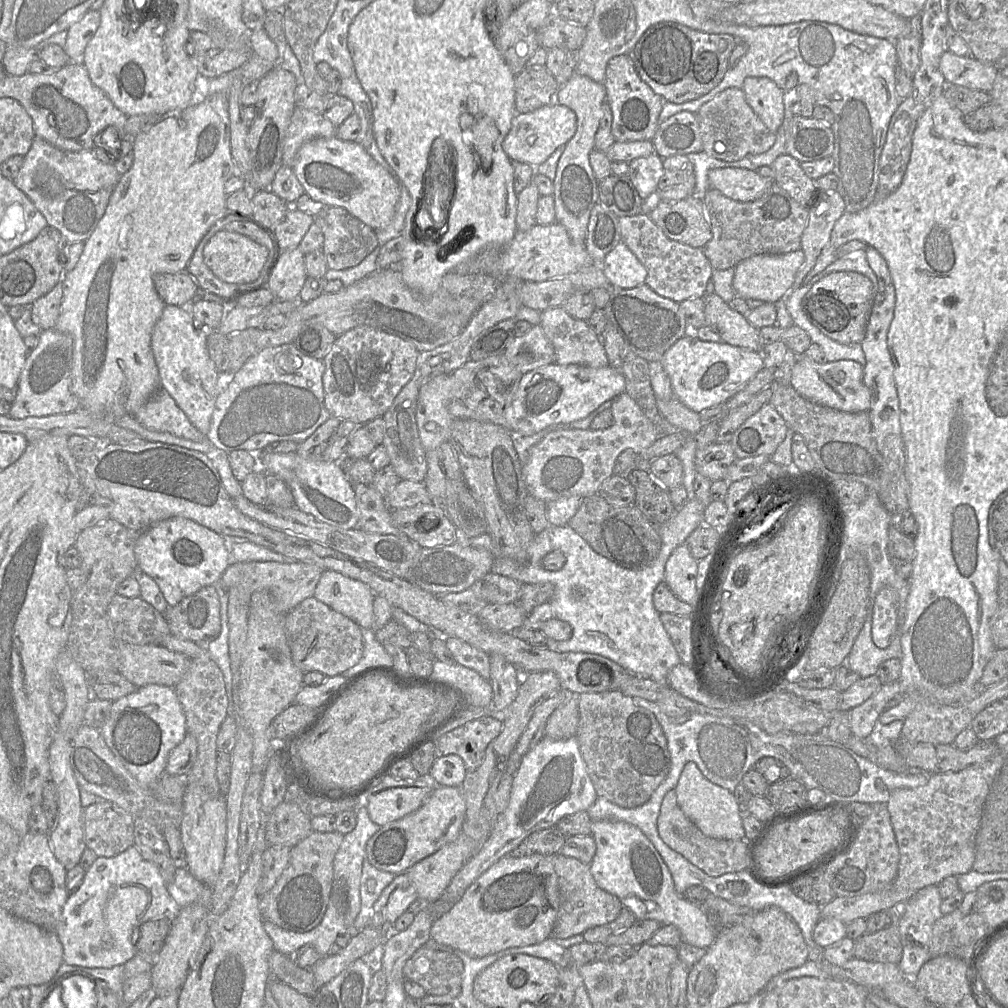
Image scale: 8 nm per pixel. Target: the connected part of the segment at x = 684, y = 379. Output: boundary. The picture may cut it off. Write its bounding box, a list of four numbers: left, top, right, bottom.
[661,331,764,413]

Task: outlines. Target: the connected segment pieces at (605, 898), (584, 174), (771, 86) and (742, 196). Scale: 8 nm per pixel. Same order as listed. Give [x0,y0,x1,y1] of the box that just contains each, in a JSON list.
[[551,853,623,939],[553,74,606,243],[742,77,784,133],[708,168,774,202]]

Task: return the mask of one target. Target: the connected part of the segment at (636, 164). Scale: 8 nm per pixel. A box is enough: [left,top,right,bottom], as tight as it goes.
[628,153,664,199]

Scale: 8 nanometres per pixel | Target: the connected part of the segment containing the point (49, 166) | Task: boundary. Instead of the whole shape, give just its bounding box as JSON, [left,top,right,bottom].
[13,135,121,243]

